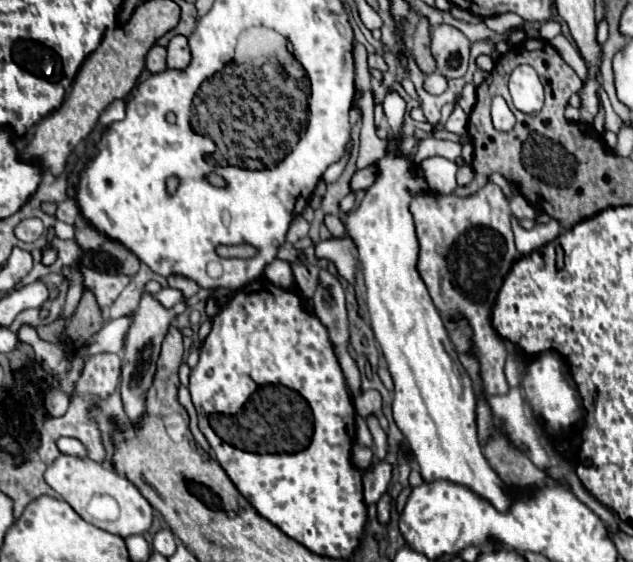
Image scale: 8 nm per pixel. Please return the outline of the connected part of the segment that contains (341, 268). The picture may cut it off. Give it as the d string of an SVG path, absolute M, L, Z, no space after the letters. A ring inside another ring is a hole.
M348 234L344 238L328 238L316 244L316 256L330 260L336 266L338 276L348 280L350 284L356 282L360 270L360 262L356 254L358 250L354 246L354 240Z

